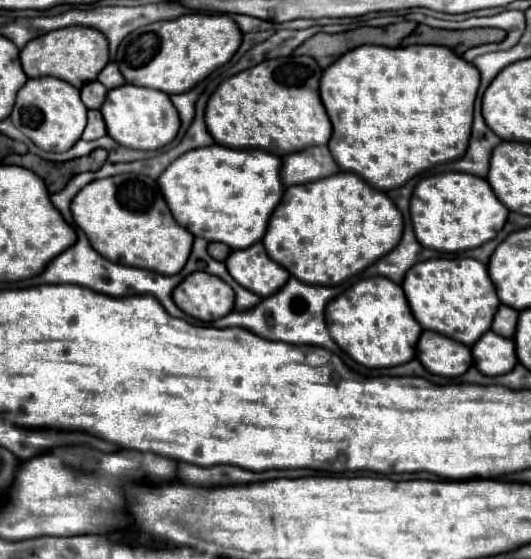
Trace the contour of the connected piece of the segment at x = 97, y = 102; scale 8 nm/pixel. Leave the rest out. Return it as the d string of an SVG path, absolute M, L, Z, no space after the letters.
M94 80L94 82L88 82L88 84L80 90L80 94L82 94L82 102L84 102L86 108L98 110L98 108L104 104L104 100L106 100L108 90L106 90L98 80Z

